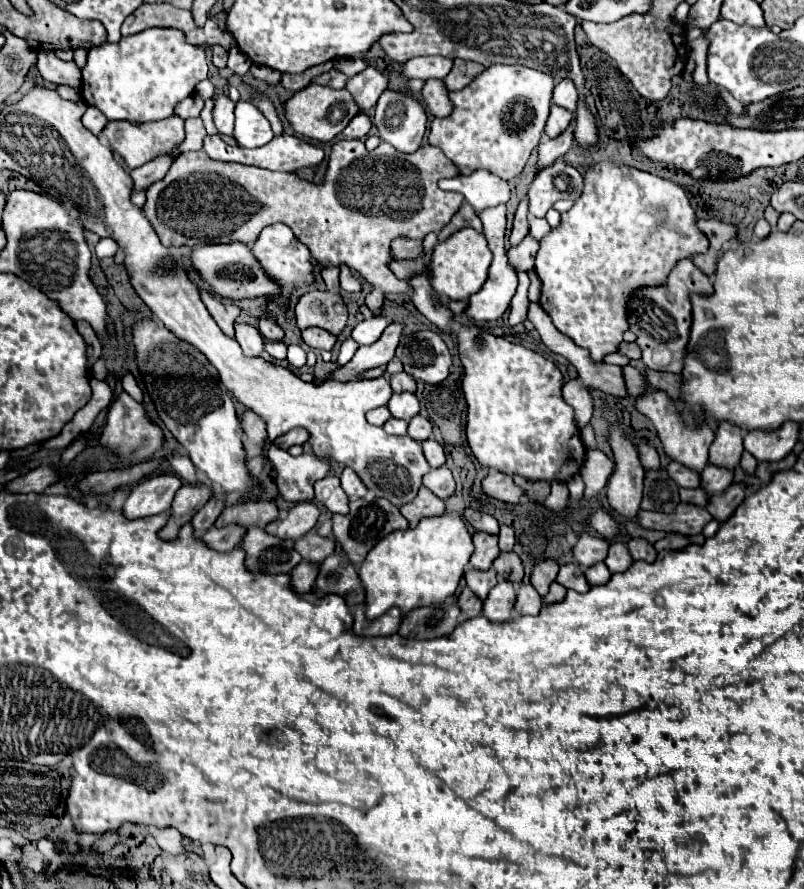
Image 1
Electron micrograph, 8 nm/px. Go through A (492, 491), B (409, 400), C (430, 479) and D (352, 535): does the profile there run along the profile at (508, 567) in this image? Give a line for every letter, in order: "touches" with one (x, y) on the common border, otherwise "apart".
A: apart
B: apart
C: apart
D: apart

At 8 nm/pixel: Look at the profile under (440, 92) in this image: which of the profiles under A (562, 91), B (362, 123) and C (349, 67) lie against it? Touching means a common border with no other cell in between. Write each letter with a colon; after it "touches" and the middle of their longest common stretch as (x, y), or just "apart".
A: apart
B: apart
C: apart

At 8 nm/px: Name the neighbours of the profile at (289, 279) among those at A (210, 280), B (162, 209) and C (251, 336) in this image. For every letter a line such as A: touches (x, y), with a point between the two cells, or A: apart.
A: touches (261, 268)
B: touches (290, 229)
C: apart

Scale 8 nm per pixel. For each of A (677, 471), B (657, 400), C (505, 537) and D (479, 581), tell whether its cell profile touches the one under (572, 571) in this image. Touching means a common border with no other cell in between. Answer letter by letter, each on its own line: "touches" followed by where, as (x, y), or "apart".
A: apart
B: apart
C: apart
D: apart

